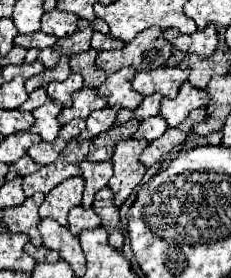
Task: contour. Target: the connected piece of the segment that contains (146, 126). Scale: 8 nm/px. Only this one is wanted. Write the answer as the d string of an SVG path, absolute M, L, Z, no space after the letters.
M151 116L151 118L147 118L147 120L143 120L141 124L139 124L139 128L137 128L137 132L133 134L133 138L137 138L137 140L147 140L147 142L153 142L155 138L159 138L159 136L163 136L163 132L167 130L167 122L165 122L165 118L161 118L161 116Z

